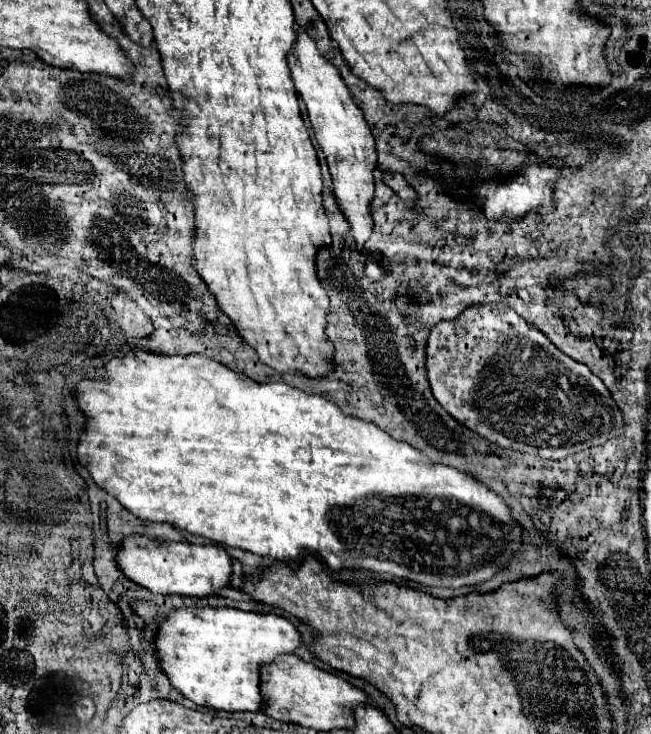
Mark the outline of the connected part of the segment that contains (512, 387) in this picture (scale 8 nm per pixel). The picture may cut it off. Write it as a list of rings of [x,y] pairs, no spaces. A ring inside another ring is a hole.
[[[473,304],[469,308],[465,308],[457,318],[447,320],[447,322],[439,322],[427,338],[427,350],[425,350],[425,370],[427,370],[427,380],[431,384],[431,392],[435,396],[435,400],[463,426],[467,426],[469,430],[473,430],[475,434],[487,438],[489,442],[495,442],[501,448],[509,448],[509,450],[517,450],[517,452],[525,452],[525,454],[537,454],[541,458],[551,458],[551,460],[561,460],[569,454],[581,452],[585,448],[597,446],[597,444],[605,444],[609,438],[617,438],[623,432],[623,414],[619,410],[619,406],[615,404],[611,392],[607,390],[607,386],[603,384],[603,380],[599,376],[595,376],[585,364],[579,364],[577,360],[571,360],[567,354],[563,354],[543,332],[539,332],[537,328],[529,326],[517,312],[513,312],[513,308],[509,306],[495,306],[495,304]],[[481,376],[483,376],[483,400],[473,400],[477,398],[477,388],[481,384]]]

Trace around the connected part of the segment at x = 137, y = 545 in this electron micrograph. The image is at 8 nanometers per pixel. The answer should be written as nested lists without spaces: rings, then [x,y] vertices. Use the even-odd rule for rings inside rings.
[[[129,536],[117,556],[119,568],[129,580],[145,586],[153,594],[179,594],[179,596],[215,596],[219,590],[231,586],[235,558],[215,544],[189,544],[165,542],[149,536]]]

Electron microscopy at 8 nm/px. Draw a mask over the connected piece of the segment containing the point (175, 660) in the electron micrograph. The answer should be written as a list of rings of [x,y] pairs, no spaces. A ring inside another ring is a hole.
[[[229,607],[177,608],[159,626],[157,652],[161,670],[169,676],[173,688],[199,706],[225,712],[259,712],[265,706],[261,692],[261,666],[271,664],[281,654],[295,654],[301,646],[301,634],[295,624],[277,614],[255,614]]]

